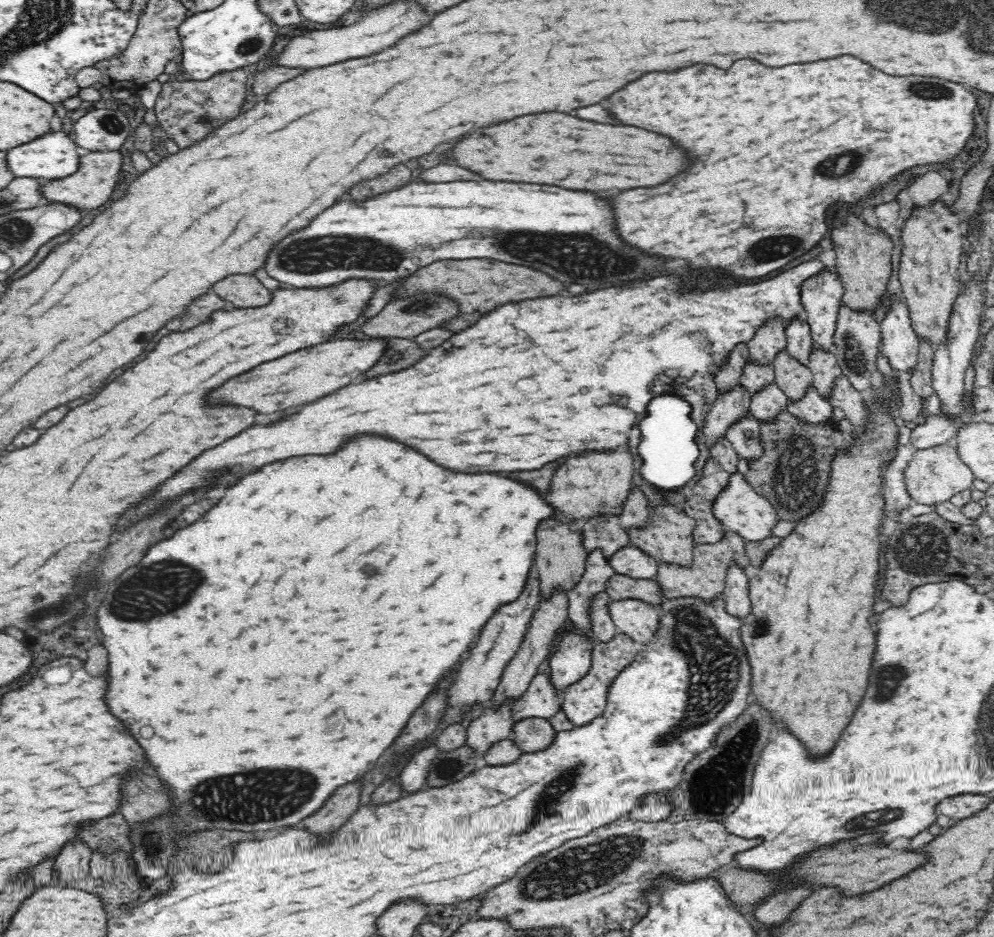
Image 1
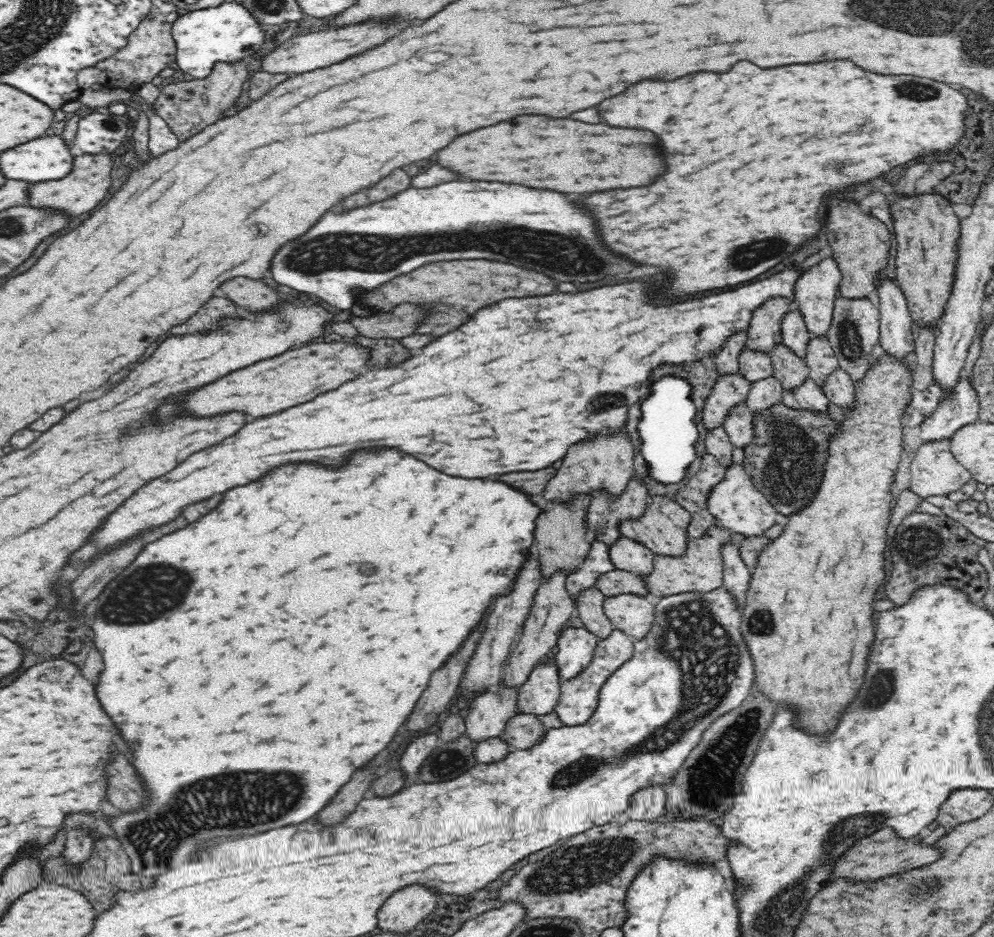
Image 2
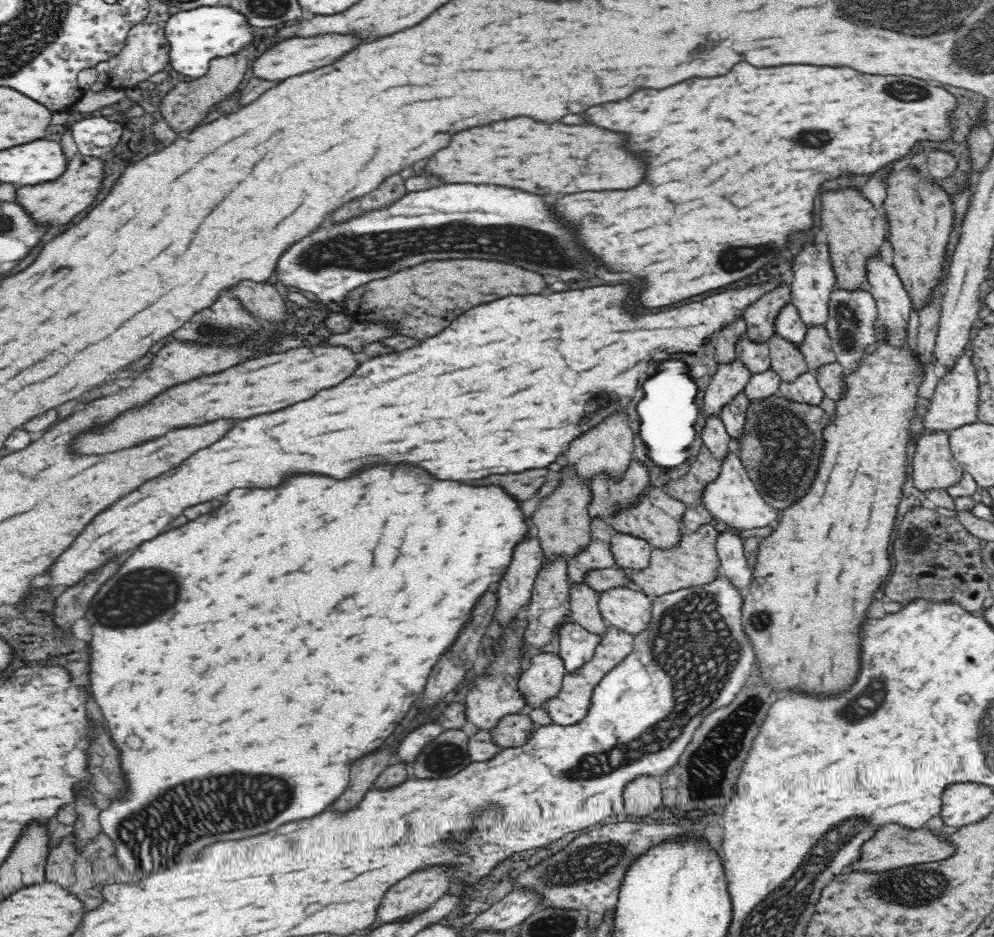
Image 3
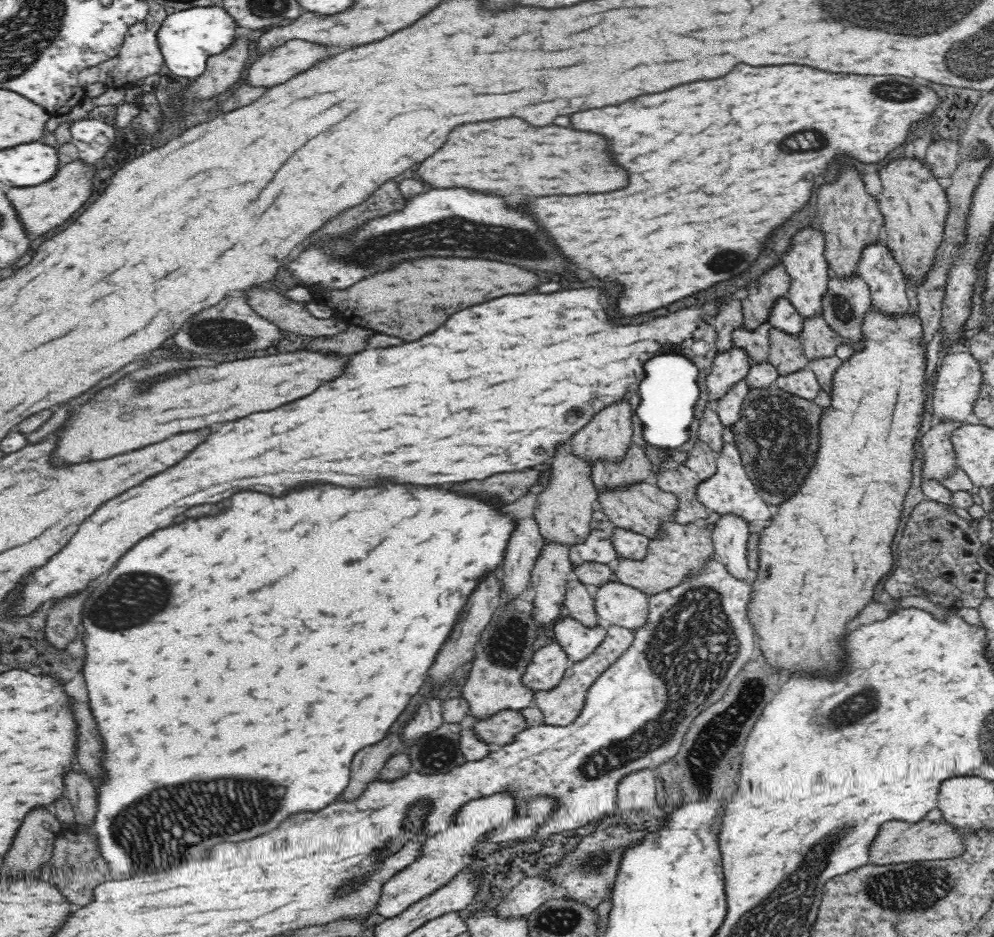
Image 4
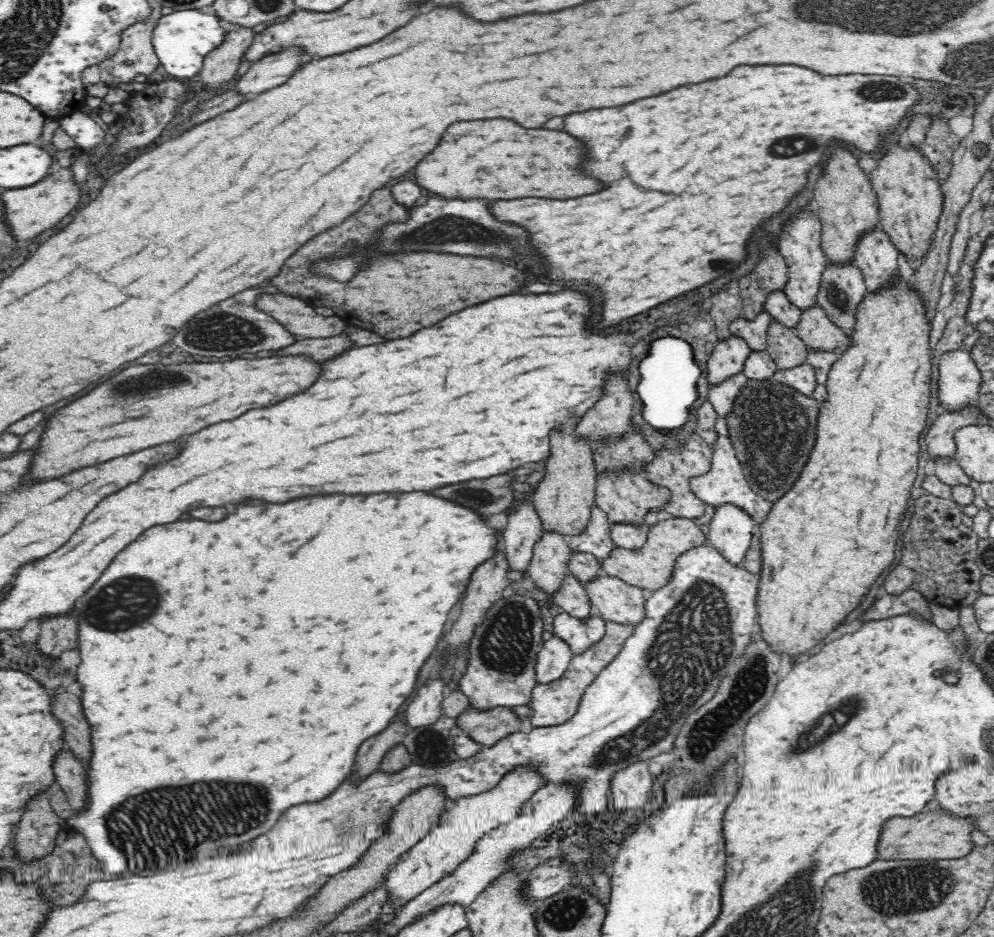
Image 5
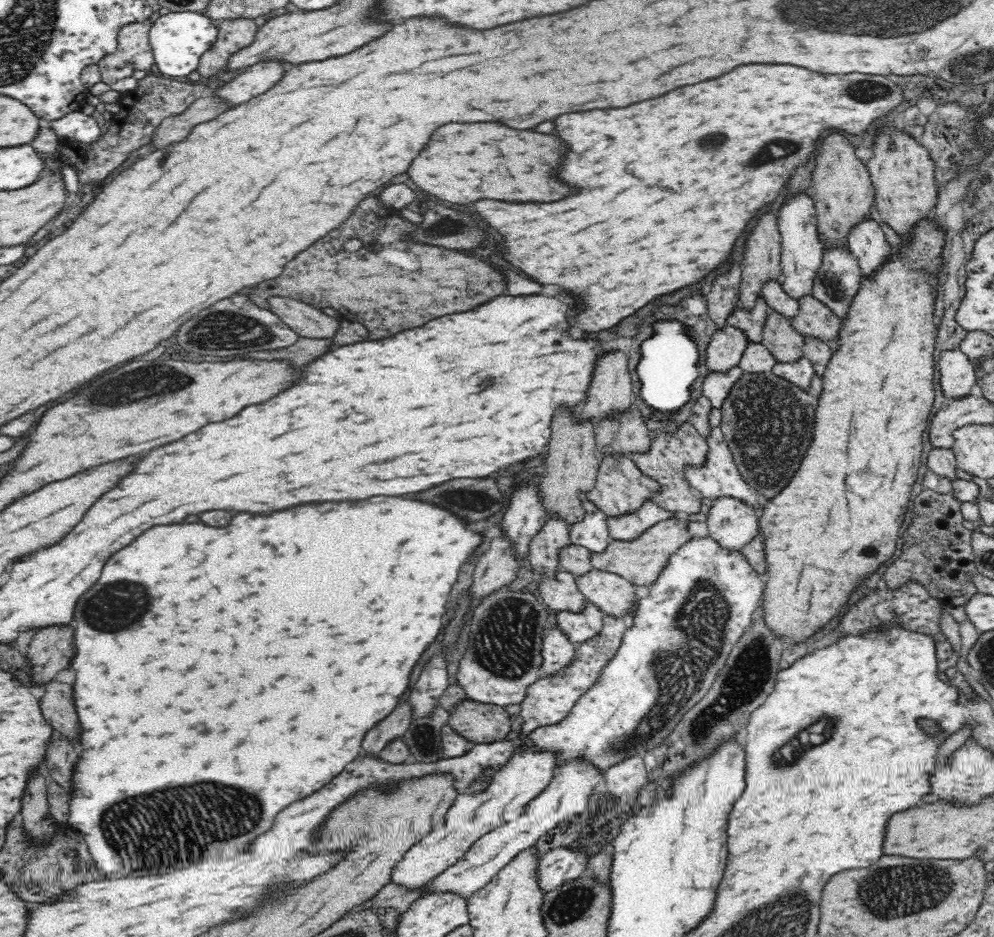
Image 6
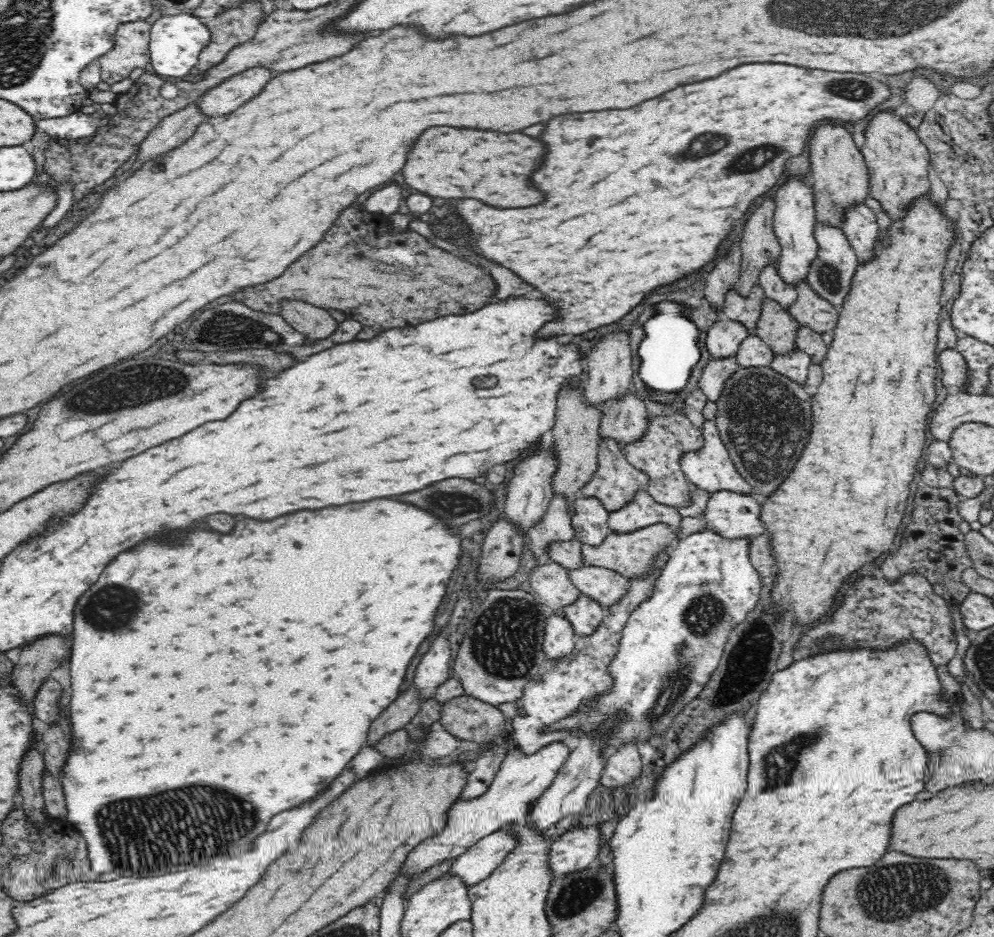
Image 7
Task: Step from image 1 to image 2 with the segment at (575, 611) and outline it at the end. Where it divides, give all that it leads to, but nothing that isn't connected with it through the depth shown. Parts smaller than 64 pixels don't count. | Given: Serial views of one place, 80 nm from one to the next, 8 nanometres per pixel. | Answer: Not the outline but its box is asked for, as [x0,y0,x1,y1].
[565,542,615,610]

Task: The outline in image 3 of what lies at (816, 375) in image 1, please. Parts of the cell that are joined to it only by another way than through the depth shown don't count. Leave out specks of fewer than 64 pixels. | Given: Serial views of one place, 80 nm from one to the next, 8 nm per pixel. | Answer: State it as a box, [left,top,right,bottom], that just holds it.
[800,326,837,377]

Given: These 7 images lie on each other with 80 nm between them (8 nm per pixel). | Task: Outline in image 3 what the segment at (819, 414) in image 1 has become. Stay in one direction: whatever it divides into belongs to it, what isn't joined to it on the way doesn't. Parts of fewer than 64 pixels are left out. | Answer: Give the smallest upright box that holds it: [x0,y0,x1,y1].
[779,372,825,407]

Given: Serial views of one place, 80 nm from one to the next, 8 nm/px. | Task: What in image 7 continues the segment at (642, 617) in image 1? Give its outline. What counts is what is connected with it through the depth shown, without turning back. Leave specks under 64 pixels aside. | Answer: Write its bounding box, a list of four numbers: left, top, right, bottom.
[568,566,632,610]

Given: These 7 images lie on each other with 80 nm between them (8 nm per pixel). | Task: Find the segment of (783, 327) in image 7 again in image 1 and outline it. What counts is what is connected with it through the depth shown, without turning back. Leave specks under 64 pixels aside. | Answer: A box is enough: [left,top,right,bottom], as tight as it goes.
[773,350,813,401]

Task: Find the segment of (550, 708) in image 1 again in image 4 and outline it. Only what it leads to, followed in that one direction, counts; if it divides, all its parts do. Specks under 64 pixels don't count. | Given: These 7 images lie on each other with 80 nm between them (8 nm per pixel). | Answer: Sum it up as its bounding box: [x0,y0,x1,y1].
[522,642,569,696]

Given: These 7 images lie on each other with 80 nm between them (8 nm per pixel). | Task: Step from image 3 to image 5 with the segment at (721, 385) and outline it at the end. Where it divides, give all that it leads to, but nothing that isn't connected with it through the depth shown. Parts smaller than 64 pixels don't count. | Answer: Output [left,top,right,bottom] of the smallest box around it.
[707,335,751,387]

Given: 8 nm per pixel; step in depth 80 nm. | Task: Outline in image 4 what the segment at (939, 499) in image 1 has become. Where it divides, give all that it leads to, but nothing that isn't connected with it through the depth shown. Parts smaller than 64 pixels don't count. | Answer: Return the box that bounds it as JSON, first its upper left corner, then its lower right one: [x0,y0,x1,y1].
[920,423,960,483]

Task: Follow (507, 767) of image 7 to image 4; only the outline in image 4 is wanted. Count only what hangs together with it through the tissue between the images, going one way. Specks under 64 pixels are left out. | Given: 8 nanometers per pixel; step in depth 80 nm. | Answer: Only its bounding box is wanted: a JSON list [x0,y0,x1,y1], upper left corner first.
[376,794,514,918]

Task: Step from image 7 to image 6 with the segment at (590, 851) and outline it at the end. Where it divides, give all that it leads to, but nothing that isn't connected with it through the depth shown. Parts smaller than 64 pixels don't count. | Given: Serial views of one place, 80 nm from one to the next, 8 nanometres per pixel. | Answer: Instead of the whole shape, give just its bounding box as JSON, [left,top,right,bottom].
[535,846,588,895]

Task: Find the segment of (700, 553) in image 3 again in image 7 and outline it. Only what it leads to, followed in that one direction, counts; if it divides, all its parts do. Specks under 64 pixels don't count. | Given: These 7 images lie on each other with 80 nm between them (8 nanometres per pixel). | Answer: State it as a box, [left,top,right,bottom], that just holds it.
[582,522,682,581]

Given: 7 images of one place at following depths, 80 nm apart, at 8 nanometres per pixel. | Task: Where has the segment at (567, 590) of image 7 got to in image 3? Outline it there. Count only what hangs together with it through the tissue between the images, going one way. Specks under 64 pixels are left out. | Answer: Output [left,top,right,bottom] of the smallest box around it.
[570,584,610,636]

